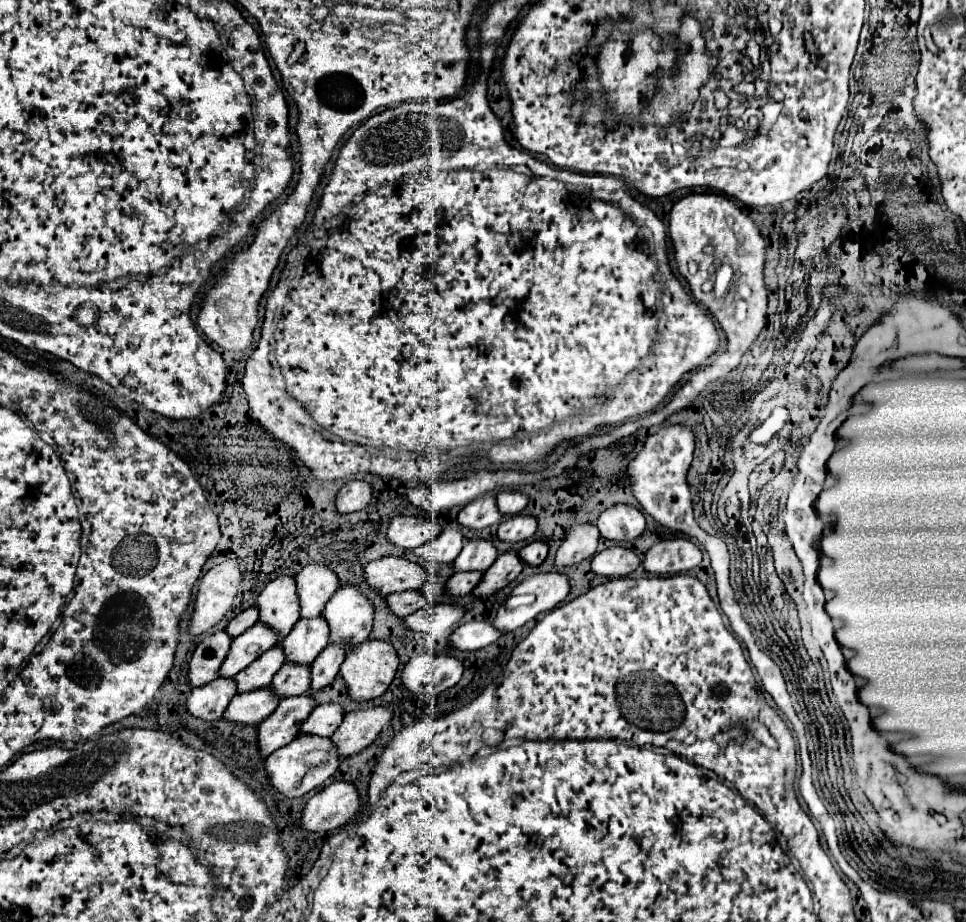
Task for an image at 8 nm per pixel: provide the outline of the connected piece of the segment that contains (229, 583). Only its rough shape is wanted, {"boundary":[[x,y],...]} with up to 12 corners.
{"boundary":[[222,561],[200,579],[188,633],[206,633],[232,609],[242,573]]}

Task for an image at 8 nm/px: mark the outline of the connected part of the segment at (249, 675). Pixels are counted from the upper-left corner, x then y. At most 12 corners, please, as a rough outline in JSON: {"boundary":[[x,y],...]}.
{"boundary":[[272,647],[240,671],[238,693],[268,687],[284,665],[284,651]]}

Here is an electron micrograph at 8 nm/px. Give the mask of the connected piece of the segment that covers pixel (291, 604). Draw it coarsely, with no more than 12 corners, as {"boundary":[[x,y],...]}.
{"boundary":[[278,577],[260,593],[258,621],[286,635],[300,619],[292,577]]}

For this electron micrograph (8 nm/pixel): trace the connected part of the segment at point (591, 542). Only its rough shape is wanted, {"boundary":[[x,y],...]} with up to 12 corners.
{"boundary":[[596,523],[574,525],[556,553],[562,571],[596,555]]}

